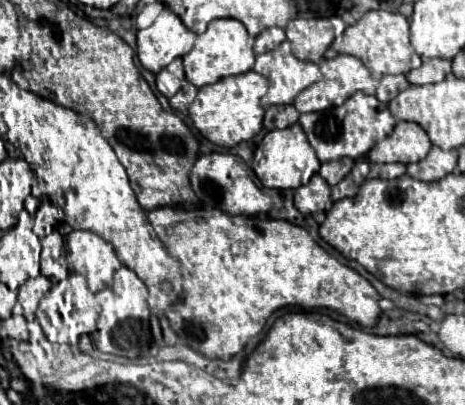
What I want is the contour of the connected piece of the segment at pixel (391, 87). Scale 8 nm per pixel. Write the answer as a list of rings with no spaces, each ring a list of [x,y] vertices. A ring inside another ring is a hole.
[[[385,75],[379,81],[379,87],[377,87],[375,97],[379,101],[383,101],[383,103],[389,103],[397,93],[405,91],[407,87],[409,87],[409,83],[407,83],[405,75]]]

